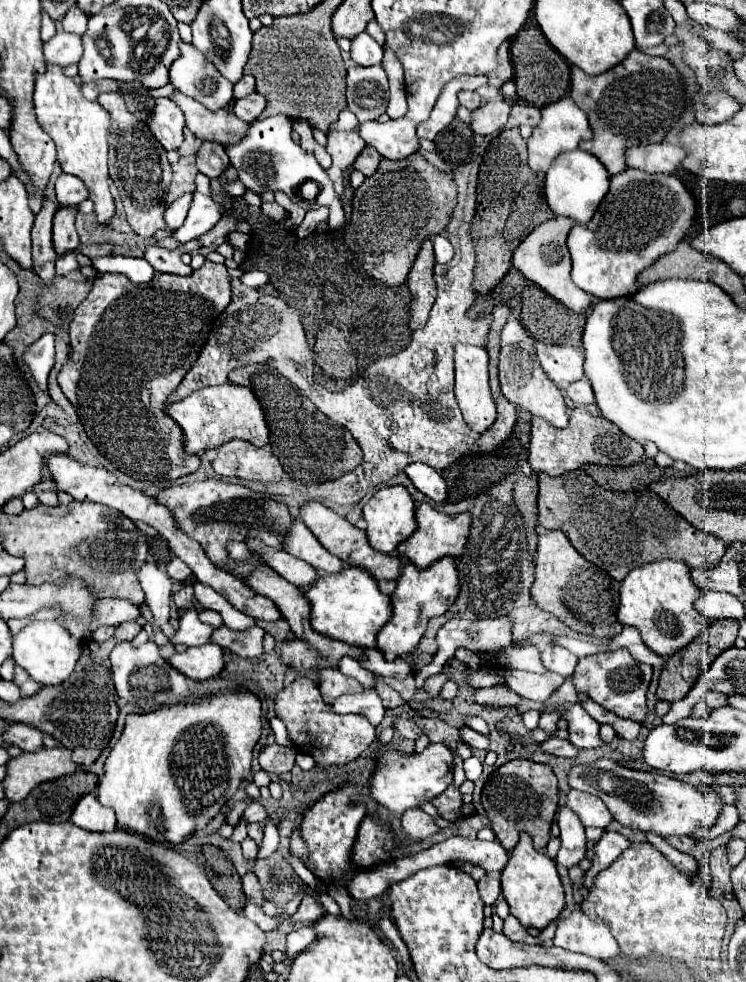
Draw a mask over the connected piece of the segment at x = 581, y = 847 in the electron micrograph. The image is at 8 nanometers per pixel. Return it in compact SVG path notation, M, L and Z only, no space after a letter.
M562 808L558 812L556 820L558 820L558 826L560 826L560 840L562 840L562 848L556 856L556 862L570 868L586 856L584 826L582 826L580 818L568 808Z

